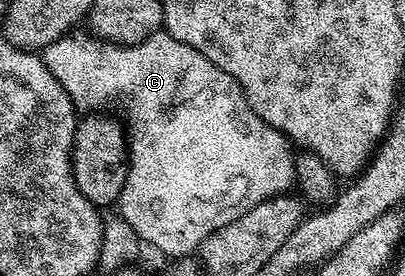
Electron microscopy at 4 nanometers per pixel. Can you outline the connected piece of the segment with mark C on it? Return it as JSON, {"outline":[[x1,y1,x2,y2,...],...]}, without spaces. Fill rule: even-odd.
{"outline":[[168,31,155,32,150,34,150,38,129,45,112,44,109,40,97,40,91,34,76,35,63,36,46,49,48,69,50,74,54,74,54,78,58,78,58,82,62,82,66,94,70,94,72,105,76,108,77,113,92,114,97,110,116,110,112,108,118,107,119,104,125,104,128,107,128,120,126,119,128,173,126,182,120,191,118,216,125,219,134,228,134,233,147,247,149,244,150,247,172,256,168,258,189,256,211,232,215,232,223,224,228,224,228,216,232,216,232,204,240,204,240,208,244,208,244,204,248,204,248,200,252,200,252,196,248,196,248,192,252,192,252,164,288,164,288,157,294,154,293,145,288,137,283,136,278,130,274,130,262,118,258,118,258,114,254,114,238,81,230,78,230,74,226,74,226,70,218,70,218,66,214,66,214,62,210,62,210,58,206,58,201,52,194,50,194,46,186,46,186,42,178,42,178,38,174,38]]}

